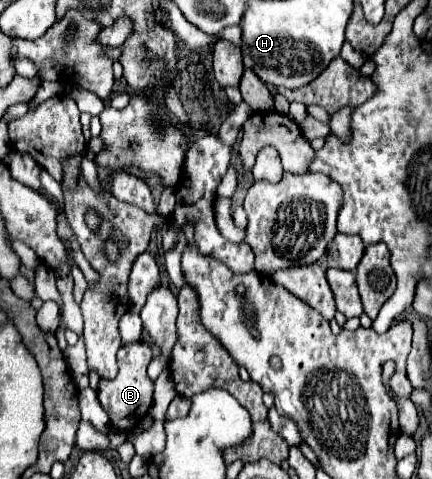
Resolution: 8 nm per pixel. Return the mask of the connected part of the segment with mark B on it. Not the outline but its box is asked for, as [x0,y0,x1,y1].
[97,343,153,433]

